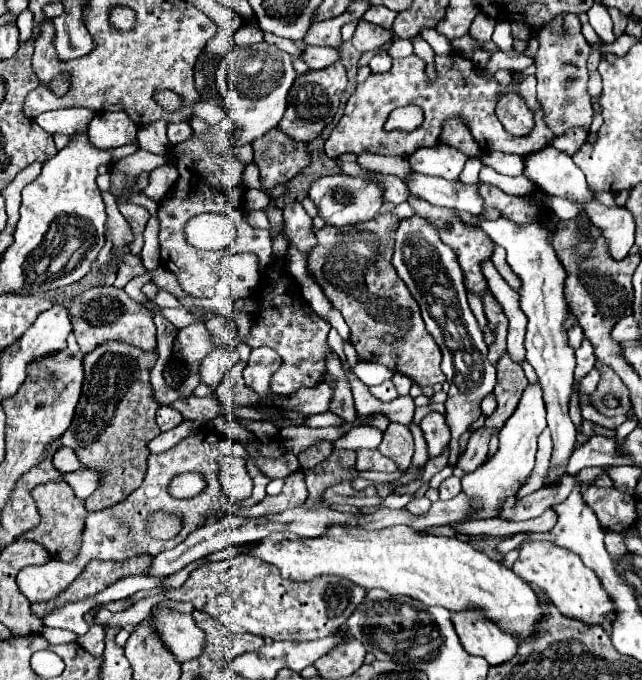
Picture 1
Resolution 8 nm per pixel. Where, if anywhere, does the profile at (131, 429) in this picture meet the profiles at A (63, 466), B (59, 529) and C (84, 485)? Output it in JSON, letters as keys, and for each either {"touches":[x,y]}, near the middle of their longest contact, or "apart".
{"A":{"touches":[75,455]},"B":{"touches":[85,507]},"C":{"touches":[98,480]}}

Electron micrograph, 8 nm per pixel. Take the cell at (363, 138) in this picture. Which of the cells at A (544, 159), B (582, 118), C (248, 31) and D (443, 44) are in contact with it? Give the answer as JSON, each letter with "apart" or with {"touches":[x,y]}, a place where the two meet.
{"A":{"touches":[538,150]},"B":{"touches":[539,108]},"C":"apart","D":{"touches":[444,55]}}

